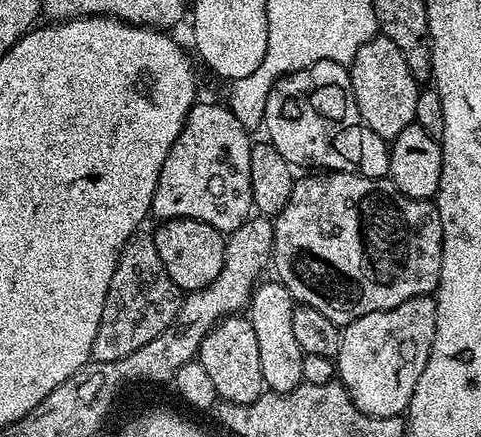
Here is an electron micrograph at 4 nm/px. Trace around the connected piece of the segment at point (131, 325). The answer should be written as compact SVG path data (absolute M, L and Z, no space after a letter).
M134 235L123 247L119 263L115 263L115 275L111 275L111 287L107 287L107 299L103 303L103 319L99 319L99 331L95 331L92 360L118 361L139 347L147 347L175 319L181 309L182 290L167 275L159 251L155 251L152 236Z

